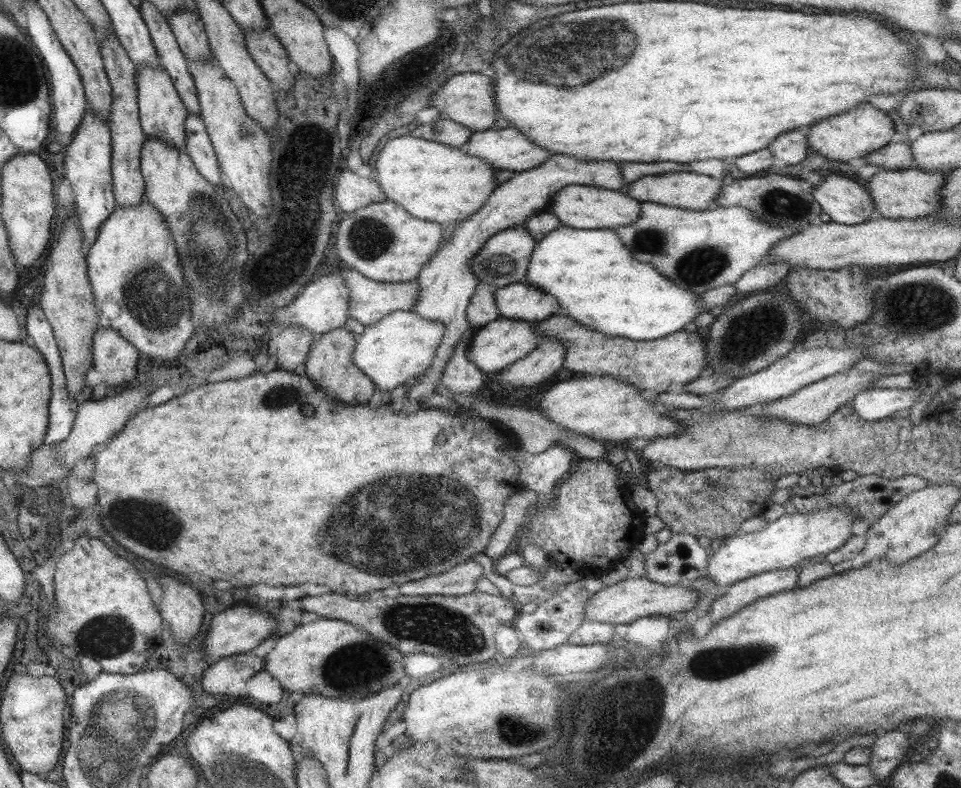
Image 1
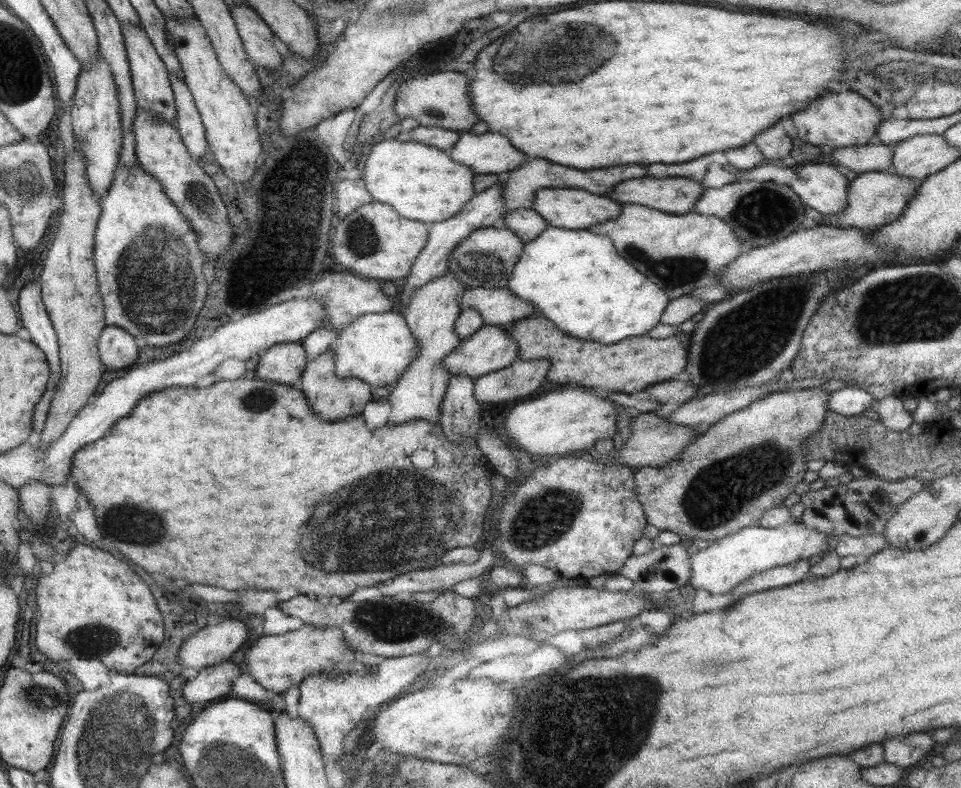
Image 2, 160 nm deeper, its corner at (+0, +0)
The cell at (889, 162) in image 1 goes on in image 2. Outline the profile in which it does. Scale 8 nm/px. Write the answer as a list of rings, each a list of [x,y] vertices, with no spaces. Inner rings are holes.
[[[871,143],[863,146],[843,146],[826,151],[828,160],[840,169],[849,169],[858,173],[869,171],[887,172],[891,166],[892,146]]]

